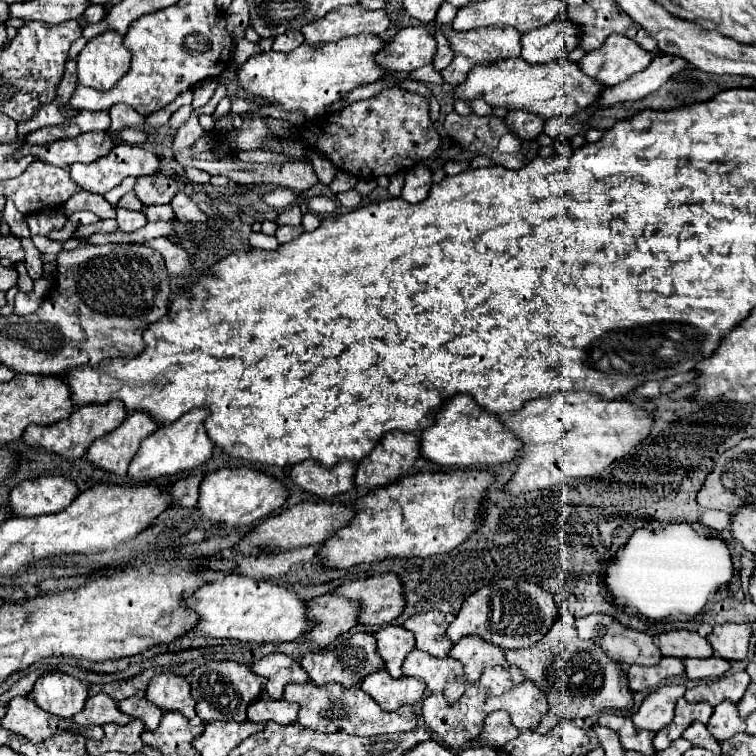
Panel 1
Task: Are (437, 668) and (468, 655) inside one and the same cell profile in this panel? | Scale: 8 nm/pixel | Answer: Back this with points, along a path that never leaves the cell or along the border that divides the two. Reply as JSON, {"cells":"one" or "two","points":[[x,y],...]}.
{"cells":"two","points":[[454,704],[459,701],[463,693],[465,693],[465,689],[467,689],[467,676],[464,665],[458,659],[449,656]]}

